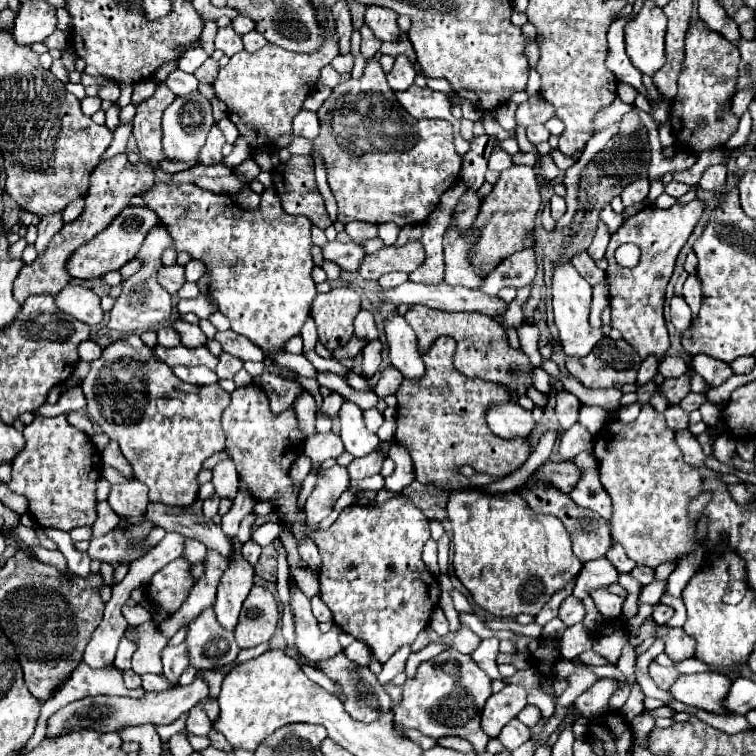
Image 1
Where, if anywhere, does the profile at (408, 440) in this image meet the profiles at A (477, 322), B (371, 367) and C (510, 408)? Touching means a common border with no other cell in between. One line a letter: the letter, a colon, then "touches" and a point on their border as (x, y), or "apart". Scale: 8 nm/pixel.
A: touches (463, 373)
B: apart
C: touches (490, 428)

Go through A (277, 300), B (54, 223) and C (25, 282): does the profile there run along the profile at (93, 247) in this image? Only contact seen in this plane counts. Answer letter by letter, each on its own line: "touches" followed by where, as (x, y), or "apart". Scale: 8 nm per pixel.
A: touches (154, 212)
B: apart
C: touches (88, 240)

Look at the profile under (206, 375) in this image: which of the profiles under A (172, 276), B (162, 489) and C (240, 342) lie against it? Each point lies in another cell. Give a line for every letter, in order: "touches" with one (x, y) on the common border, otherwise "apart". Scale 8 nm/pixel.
A: apart
B: touches (190, 383)
C: apart

